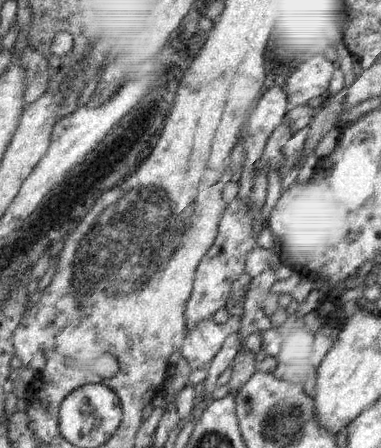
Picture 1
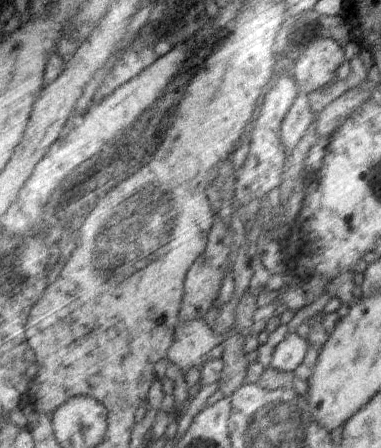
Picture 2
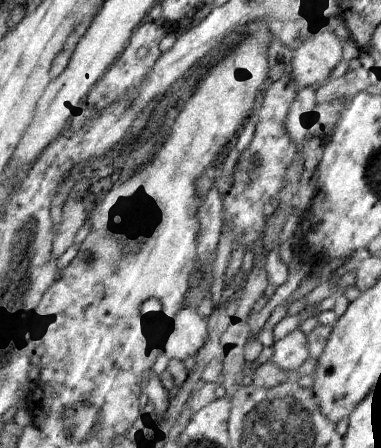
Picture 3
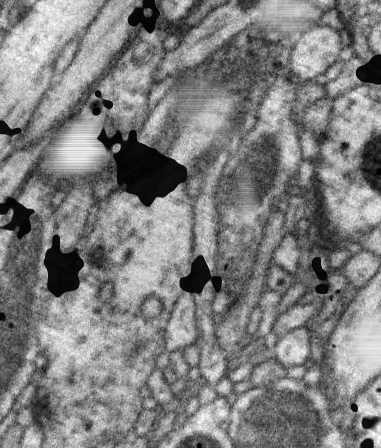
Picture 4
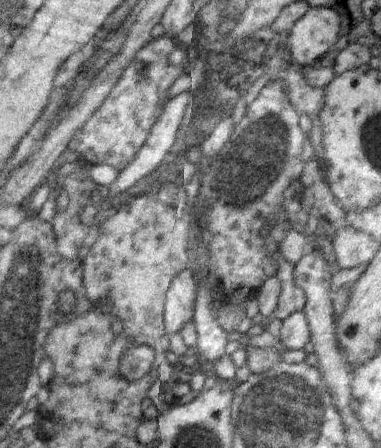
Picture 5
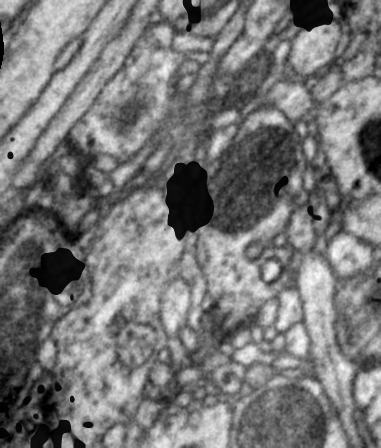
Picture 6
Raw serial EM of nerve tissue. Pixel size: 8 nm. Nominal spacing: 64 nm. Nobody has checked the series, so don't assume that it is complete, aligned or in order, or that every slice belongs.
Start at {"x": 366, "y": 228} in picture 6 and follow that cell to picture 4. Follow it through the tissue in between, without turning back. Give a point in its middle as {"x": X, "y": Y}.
{"x": 380, "y": 241}

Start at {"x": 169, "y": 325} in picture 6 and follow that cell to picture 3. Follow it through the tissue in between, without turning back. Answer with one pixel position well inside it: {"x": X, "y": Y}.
{"x": 188, "y": 332}

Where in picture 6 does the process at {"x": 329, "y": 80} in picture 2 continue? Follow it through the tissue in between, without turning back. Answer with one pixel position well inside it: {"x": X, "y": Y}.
{"x": 316, "y": 45}

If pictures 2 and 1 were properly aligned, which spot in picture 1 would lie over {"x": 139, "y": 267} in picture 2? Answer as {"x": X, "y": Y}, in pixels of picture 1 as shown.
{"x": 149, "y": 257}

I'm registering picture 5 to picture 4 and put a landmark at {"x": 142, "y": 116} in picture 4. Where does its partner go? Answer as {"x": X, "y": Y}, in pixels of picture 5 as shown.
{"x": 142, "y": 130}

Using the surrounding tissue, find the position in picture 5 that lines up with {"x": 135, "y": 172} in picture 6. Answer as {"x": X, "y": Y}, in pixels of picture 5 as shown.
{"x": 135, "y": 186}

